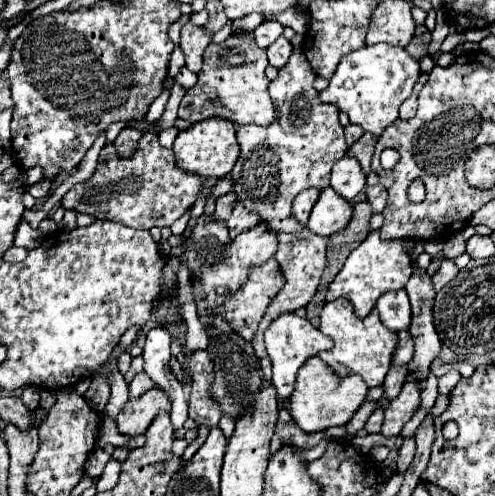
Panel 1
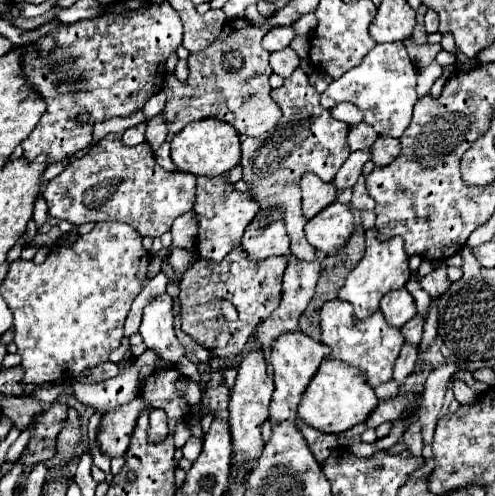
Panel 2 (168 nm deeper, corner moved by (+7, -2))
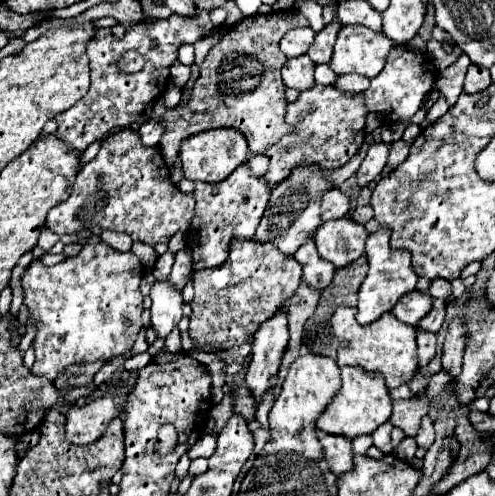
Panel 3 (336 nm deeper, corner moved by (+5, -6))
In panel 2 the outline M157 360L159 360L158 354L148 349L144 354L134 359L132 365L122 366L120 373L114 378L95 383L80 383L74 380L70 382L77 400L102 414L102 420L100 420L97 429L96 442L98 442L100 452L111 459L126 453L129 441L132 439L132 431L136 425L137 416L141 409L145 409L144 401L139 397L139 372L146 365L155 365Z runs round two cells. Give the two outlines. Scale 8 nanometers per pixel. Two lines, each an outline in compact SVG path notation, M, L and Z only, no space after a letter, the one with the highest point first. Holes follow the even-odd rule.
M148 349L134 359L132 365L122 366L120 373L114 378L95 383L80 383L73 380L70 385L77 400L103 415L139 397L139 372L146 365L155 365L157 360L158 354Z
M137 397L102 415L96 434L96 442L102 454L112 459L126 453L141 409L145 409L145 404Z

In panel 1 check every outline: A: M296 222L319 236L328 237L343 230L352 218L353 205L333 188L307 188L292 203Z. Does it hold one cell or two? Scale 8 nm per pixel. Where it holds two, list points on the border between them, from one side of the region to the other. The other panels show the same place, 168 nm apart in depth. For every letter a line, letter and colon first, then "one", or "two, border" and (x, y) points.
A: two, border (321, 189), (309, 212), (305, 225)

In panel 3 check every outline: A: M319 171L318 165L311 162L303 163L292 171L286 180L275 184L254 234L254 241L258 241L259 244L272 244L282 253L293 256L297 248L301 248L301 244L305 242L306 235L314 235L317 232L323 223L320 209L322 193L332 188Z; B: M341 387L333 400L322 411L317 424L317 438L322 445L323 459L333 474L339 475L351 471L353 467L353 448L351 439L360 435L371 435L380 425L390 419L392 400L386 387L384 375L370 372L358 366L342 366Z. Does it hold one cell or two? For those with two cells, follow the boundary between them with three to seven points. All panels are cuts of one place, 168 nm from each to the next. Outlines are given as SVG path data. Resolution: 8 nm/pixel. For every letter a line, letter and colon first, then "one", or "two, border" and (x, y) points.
A: one
B: two, border (317, 429), (322, 429), (328, 433), (345, 435), (350, 439)

